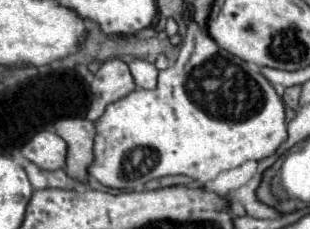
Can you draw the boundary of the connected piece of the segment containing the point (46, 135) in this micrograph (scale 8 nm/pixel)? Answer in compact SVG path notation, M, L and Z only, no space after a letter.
M38 131L24 147L22 155L40 169L56 171L66 167L66 141L54 131Z

